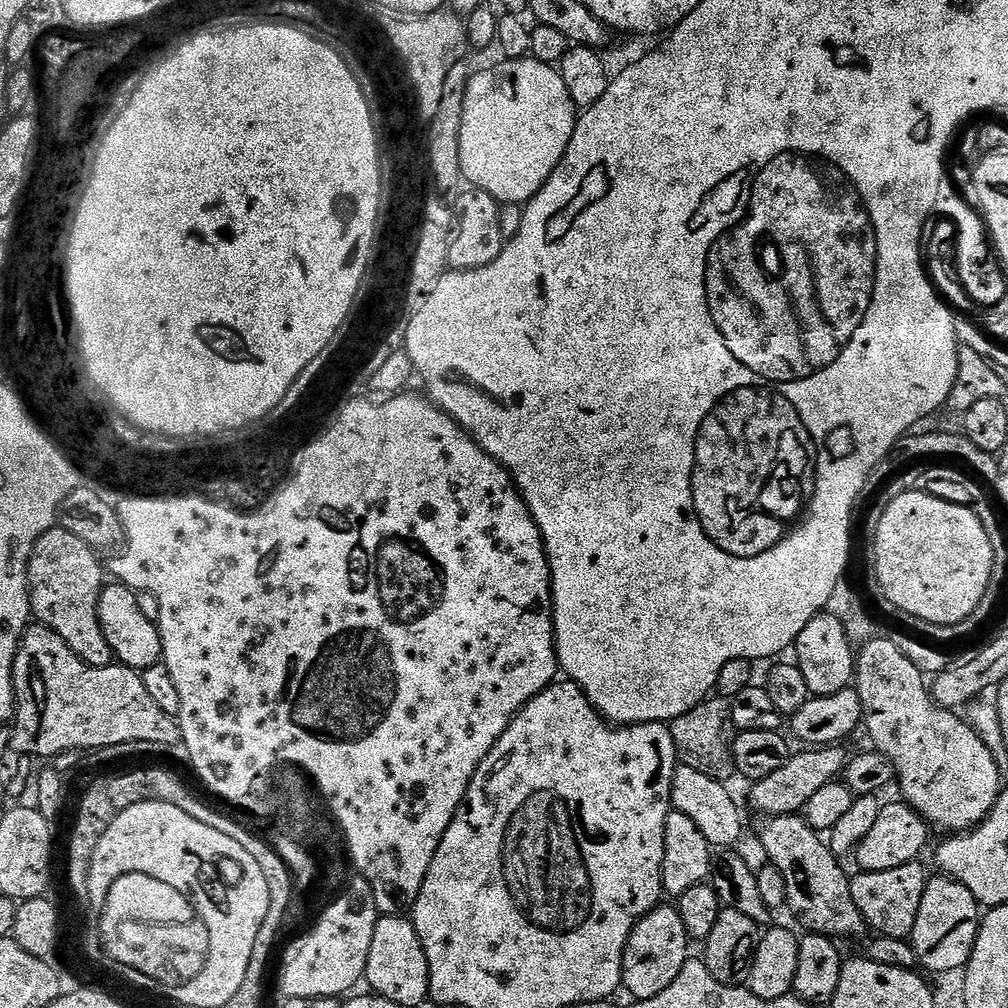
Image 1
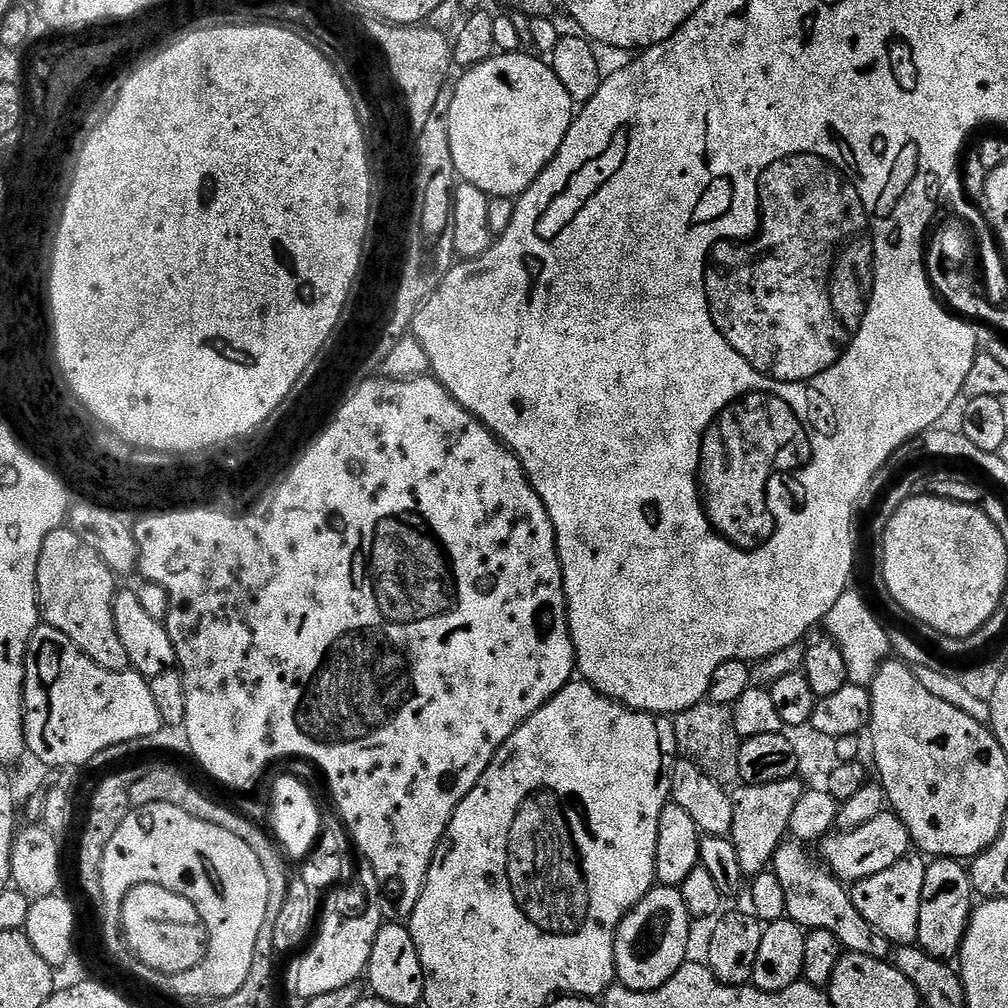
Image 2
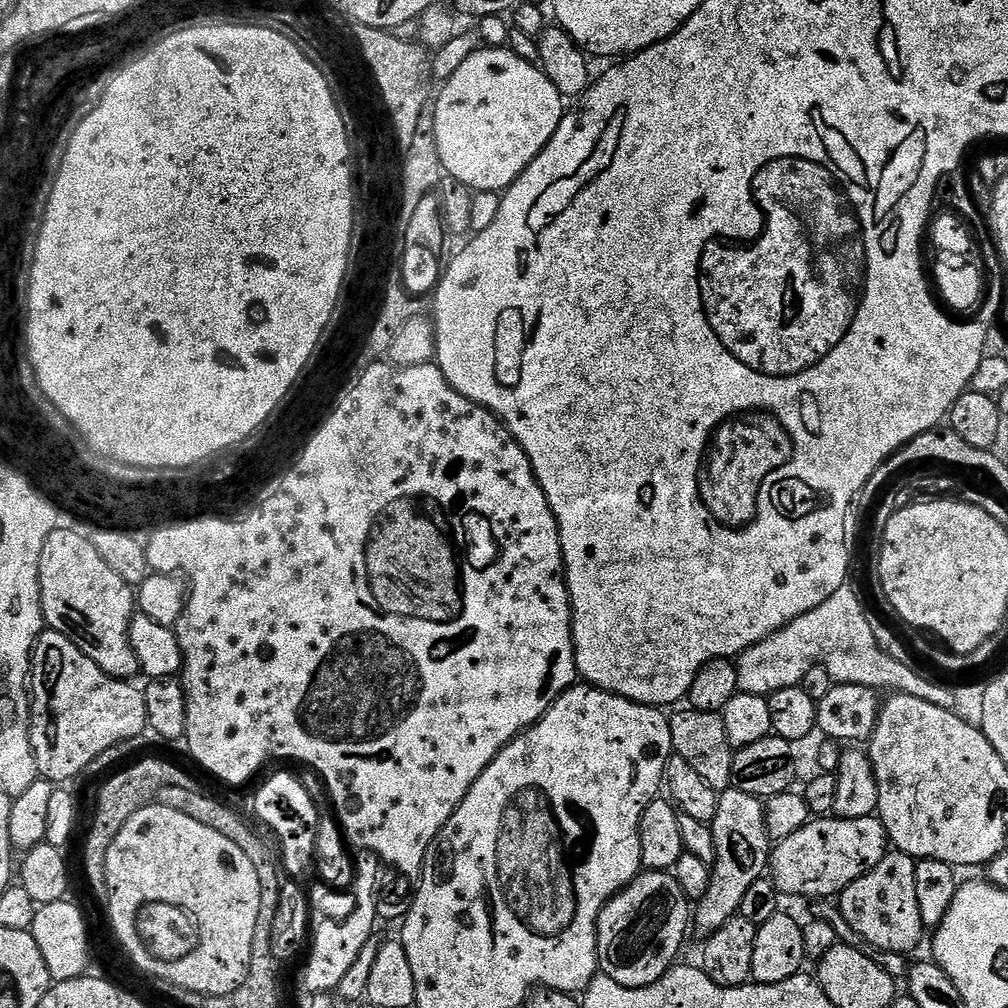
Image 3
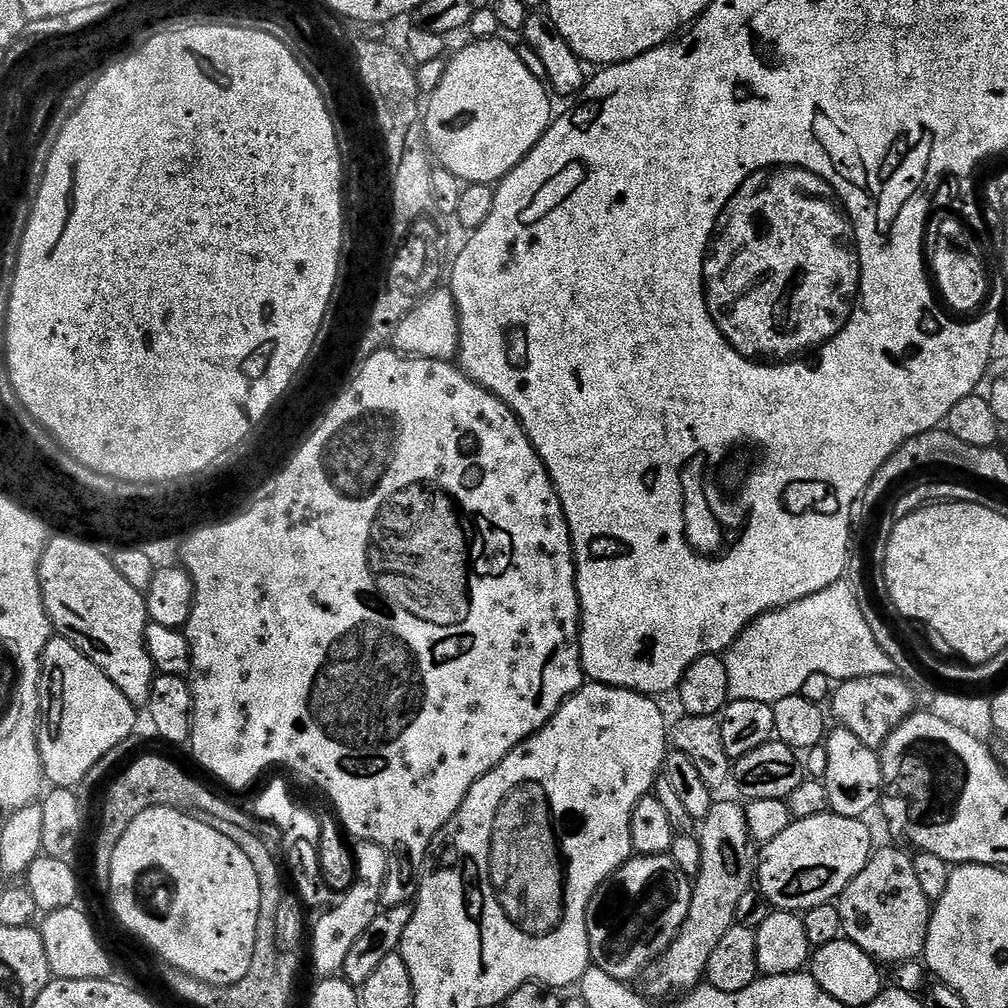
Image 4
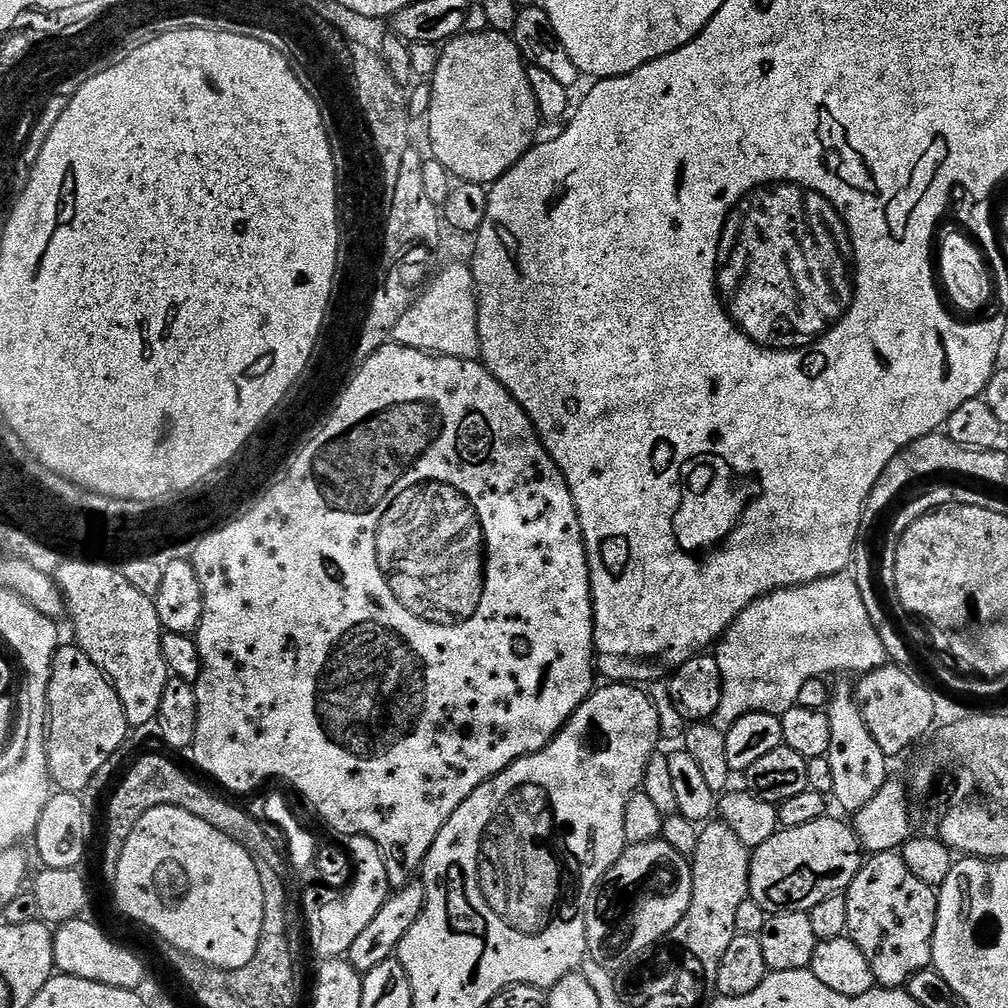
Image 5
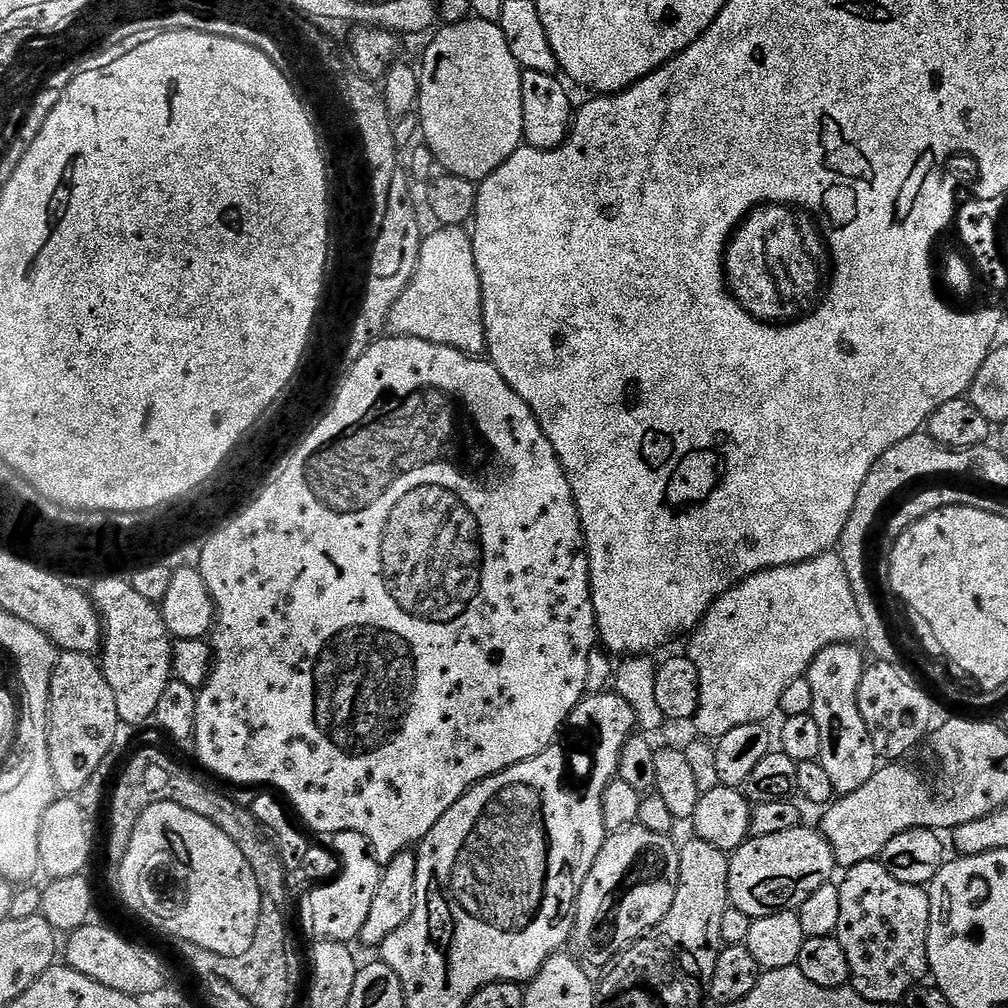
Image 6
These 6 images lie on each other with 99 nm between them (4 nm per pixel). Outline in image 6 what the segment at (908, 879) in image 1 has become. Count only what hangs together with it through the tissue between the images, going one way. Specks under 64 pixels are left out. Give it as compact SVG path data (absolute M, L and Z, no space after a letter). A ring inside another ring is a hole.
M879 859L858 862L839 881L842 918L836 939L850 962L851 987L881 1006L905 999L929 975L930 898L921 885L898 882Z

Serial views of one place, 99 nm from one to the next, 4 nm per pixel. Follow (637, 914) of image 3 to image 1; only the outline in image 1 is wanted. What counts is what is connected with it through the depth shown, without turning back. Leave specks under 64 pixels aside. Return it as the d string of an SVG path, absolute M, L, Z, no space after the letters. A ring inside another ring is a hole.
M657 906L647 912L634 926L624 951L623 991L632 995L633 1001L649 1000L654 994L662 994L674 978L682 970L682 966L690 958L690 941L686 926L682 926L680 912L674 906Z

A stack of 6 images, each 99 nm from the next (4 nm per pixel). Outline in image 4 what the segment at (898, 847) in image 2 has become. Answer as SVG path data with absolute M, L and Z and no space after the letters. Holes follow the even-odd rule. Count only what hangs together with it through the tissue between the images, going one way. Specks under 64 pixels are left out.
M831 810L814 814L814 818L793 819L792 824L786 826L778 838L774 838L774 842L759 849L755 879L758 891L767 898L773 909L781 912L803 914L814 906L833 903L846 890L846 886L862 874L868 859L872 857L872 832L864 823L863 819L846 818Z

